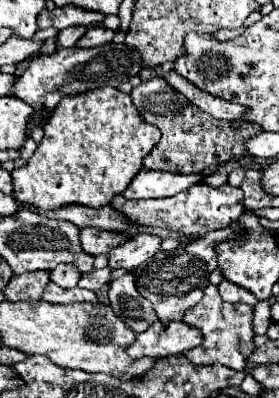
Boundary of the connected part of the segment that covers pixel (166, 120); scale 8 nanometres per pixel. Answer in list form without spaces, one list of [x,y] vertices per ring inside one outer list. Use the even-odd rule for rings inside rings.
[[[162,77],[142,81],[138,87],[132,89],[130,95],[142,119],[146,119],[162,131],[162,139],[144,159],[146,169],[160,169],[176,175],[200,173],[216,163],[222,165],[234,157],[244,157],[248,153],[248,139],[262,133],[262,127],[250,121],[242,123],[240,127],[232,127],[230,121],[220,121],[212,115],[206,115],[204,111],[194,107],[194,103],[190,103],[182,93],[170,87],[170,83],[166,83],[166,79]]]

